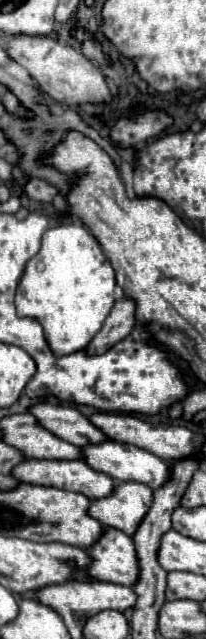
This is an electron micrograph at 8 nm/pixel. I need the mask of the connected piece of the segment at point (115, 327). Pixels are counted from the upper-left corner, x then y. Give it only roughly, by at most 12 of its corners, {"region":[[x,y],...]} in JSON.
{"region":[[117,300],[87,354],[105,354],[135,326],[137,306]]}

